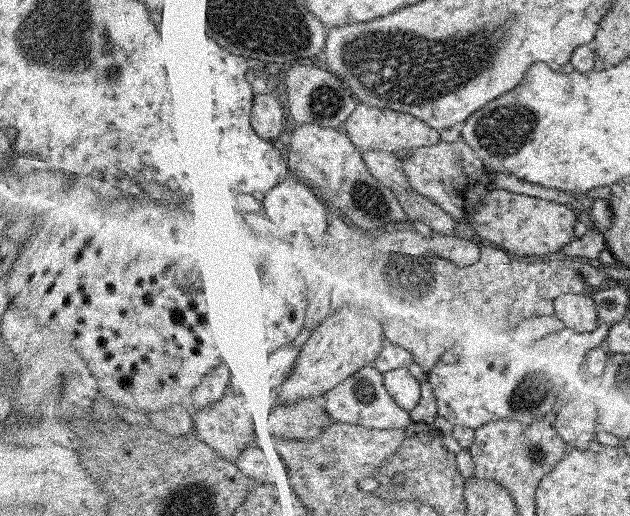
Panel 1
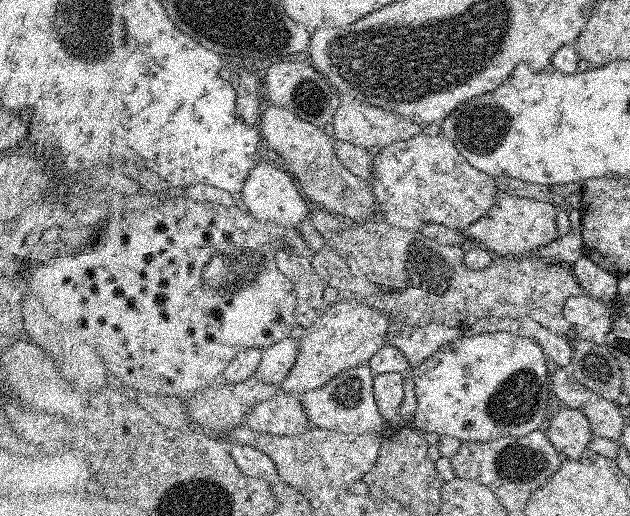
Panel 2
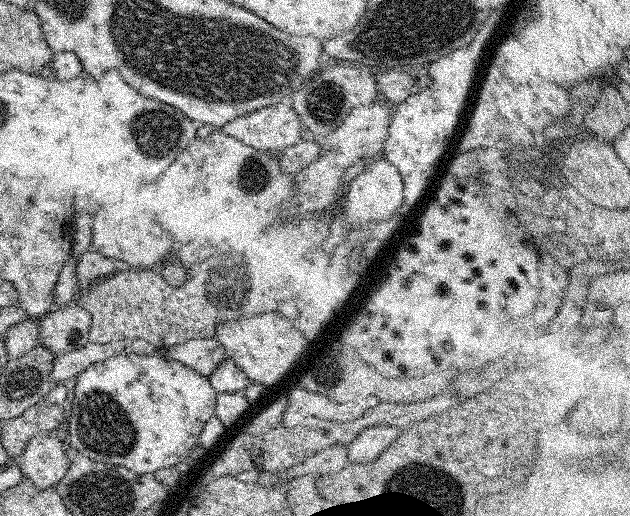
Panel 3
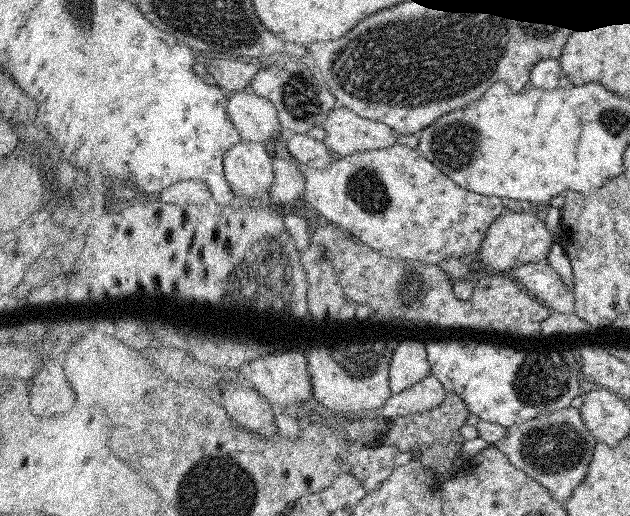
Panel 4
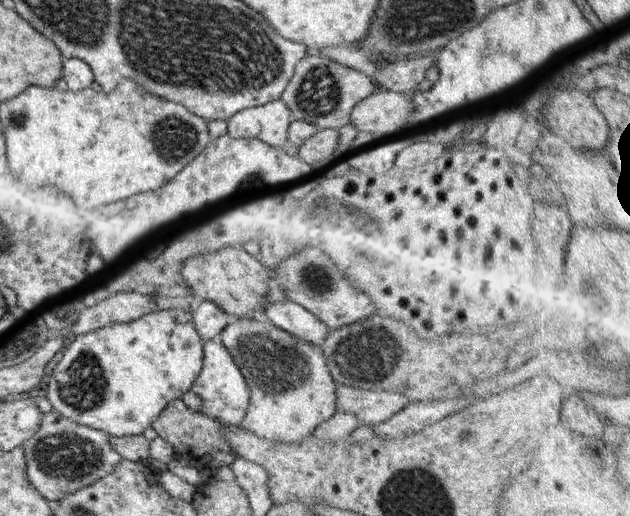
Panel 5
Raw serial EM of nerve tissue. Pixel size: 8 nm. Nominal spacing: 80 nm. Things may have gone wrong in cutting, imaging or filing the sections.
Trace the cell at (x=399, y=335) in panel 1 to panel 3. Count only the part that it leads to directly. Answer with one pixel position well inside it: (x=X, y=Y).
(x=203, y=355)

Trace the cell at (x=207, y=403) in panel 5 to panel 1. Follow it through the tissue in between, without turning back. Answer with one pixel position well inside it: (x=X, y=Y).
(x=403, y=388)

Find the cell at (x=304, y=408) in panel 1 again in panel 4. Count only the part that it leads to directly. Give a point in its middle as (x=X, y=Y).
(x=283, y=382)

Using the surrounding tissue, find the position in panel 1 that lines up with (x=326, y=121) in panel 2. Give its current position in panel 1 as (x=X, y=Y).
(x=344, y=122)

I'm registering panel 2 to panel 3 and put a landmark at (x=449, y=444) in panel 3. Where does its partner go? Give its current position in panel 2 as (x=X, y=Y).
(x=168, y=454)

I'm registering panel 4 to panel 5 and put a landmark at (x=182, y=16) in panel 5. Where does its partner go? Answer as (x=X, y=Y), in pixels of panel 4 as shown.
(x=441, y=23)

